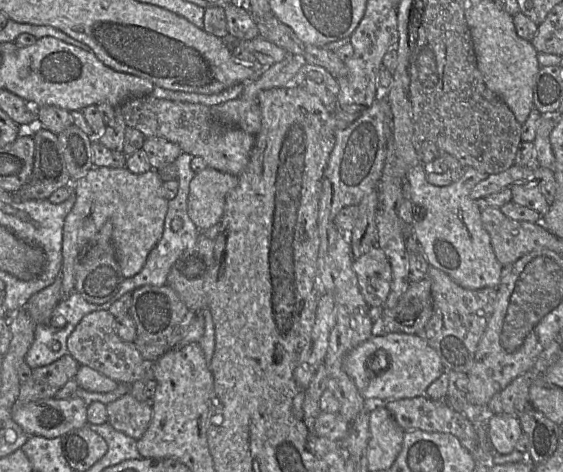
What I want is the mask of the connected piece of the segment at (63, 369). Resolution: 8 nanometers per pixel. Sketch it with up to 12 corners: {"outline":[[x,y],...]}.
{"outline":[[66,354],[34,368],[18,402],[54,398],[75,378],[79,362]]}

